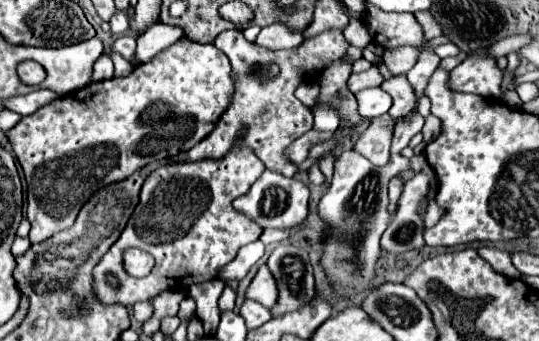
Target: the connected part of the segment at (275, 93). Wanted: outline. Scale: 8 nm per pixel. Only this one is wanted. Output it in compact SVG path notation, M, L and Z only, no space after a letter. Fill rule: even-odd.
M224 30L216 36L214 46L220 48L234 70L234 78L236 78L236 92L232 96L232 104L230 108L224 112L224 116L218 120L216 128L212 130L210 136L206 136L200 144L196 144L192 150L180 152L174 160L184 160L184 162L196 162L196 160L204 160L204 158L212 158L212 160L220 160L224 158L238 142L238 138L244 138L244 148L250 148L268 170L276 170L282 176L292 178L294 174L298 174L298 168L294 164L290 164L282 152L284 148L296 140L298 136L302 136L304 132L308 132L312 128L312 110L306 108L296 96L294 90L298 88L298 84L306 78L312 78L314 74L318 74L324 68L324 62L328 60L338 60L344 56L348 42L344 40L342 32L338 30L328 30L316 38L304 40L298 48L292 50L268 50L262 46L256 46L254 42L248 42L244 38L242 32L236 30ZM270 62L276 62L278 66L282 66L280 76L274 82L268 84L260 84L260 74L268 68Z

